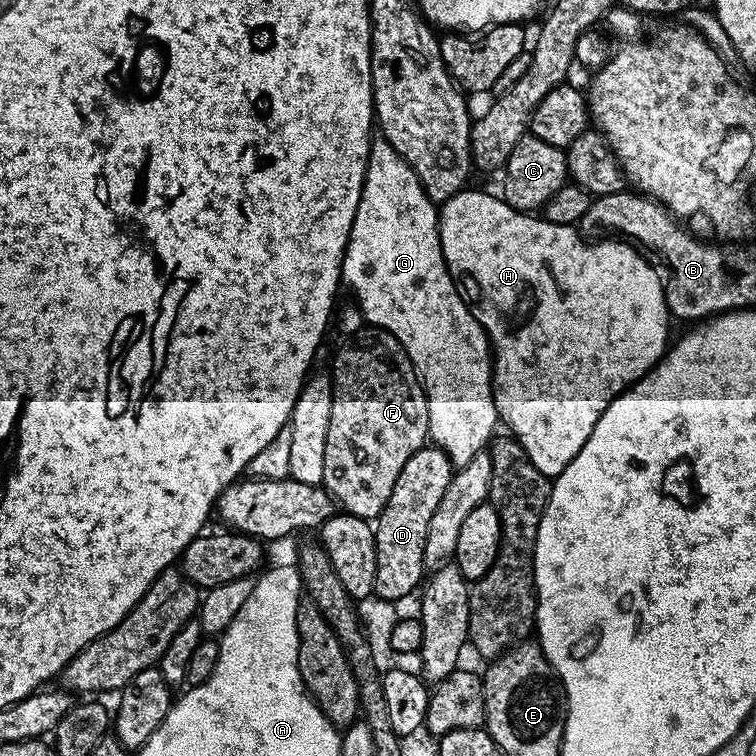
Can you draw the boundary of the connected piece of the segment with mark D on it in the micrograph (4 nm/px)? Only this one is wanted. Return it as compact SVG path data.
M425 446L410 454L406 466L402 466L402 474L398 474L398 482L394 482L394 490L390 494L390 502L382 510L382 514L374 521L376 533L376 577L374 578L375 595L384 600L401 602L412 591L421 587L426 576L424 551L426 550L426 529L430 526L430 518L442 494L446 494L446 486L450 486L454 471L450 458L441 448Z

